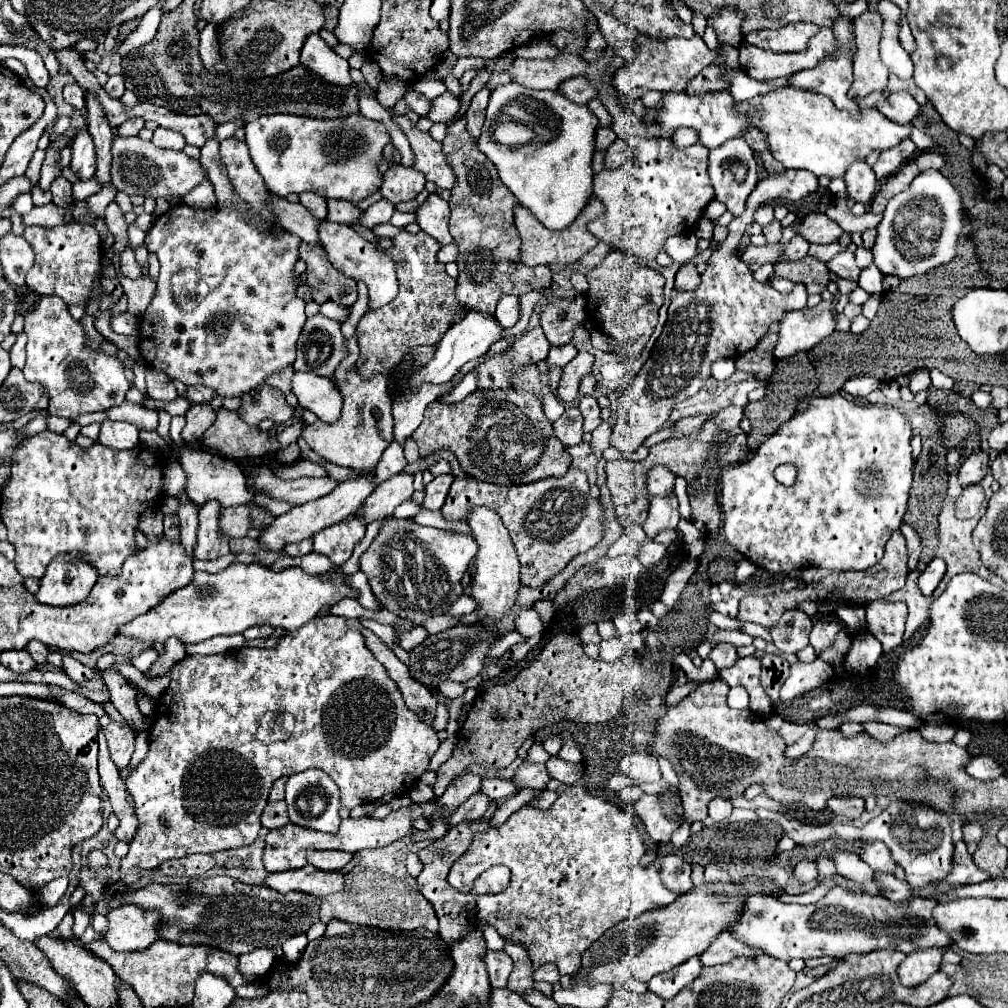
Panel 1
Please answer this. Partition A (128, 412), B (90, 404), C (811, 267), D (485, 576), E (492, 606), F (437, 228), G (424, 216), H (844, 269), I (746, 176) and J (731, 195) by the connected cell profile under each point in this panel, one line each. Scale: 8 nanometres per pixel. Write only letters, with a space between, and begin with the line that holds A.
A
B
C
D E
F G
H
I J

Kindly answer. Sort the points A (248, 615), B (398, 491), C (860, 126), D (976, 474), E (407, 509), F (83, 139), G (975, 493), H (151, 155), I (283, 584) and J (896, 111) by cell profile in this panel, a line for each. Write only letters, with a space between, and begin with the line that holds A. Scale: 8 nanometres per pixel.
A I
B
C
D
E
F
G
H
J

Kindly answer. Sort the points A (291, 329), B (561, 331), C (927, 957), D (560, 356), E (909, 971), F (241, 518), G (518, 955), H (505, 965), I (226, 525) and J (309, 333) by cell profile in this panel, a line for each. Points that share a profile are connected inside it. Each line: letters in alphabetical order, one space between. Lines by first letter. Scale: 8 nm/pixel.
A
B
C E
D
F I
G
H
J

